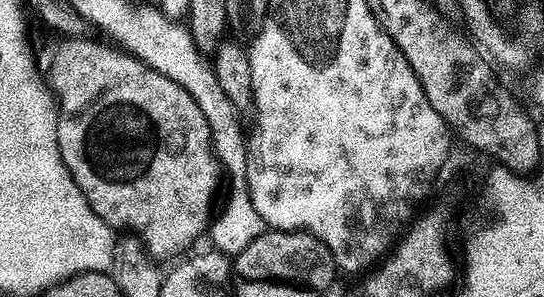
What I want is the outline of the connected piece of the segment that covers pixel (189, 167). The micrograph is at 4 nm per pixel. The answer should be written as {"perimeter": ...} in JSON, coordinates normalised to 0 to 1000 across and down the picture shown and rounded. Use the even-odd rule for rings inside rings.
{"perimeter":[[[171,125],[156,128],[123,128],[108,138],[108,155],[101,162],[99,185],[92,195],[92,249],[88,236],[88,286],[99,306],[103,354],[107,364],[107,414],[103,418],[103,471],[110,498],[110,525],[147,646],[162,673],[169,714],[184,727],[211,778],[237,781],[244,798],[259,815],[263,838],[278,872],[320,869],[325,872],[336,848],[347,845],[357,811],[364,798],[381,785],[382,764],[390,744],[390,710],[393,694],[393,650],[401,640],[401,586],[404,599],[404,562],[401,529],[393,522],[393,502],[386,481],[386,434],[382,404],[375,404],[375,377],[368,377],[368,360],[324,269],[309,269],[309,256],[294,256],[272,215],[265,215],[256,195],[244,195],[241,182],[232,178],[222,162],[204,162],[200,152],[191,155],[184,141],[171,141]]]}

